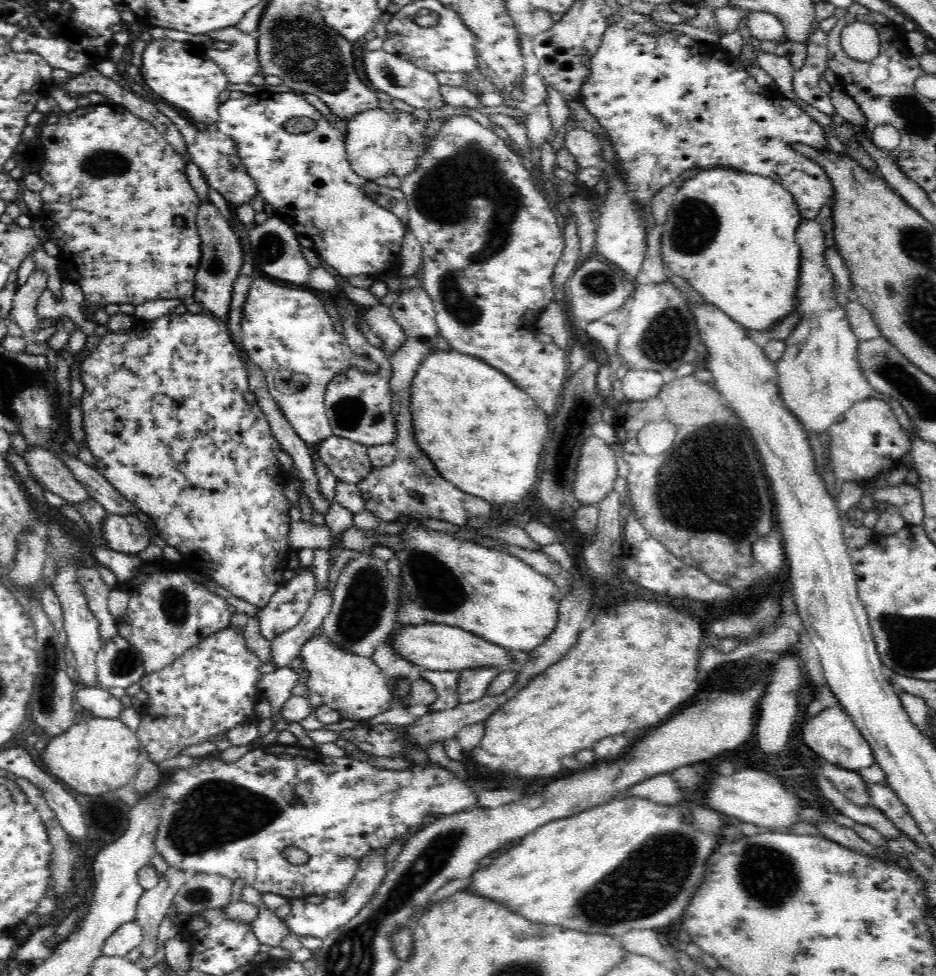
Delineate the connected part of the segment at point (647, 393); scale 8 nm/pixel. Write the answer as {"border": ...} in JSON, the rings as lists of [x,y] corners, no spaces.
{"border":[[[629,370],[622,378],[622,393],[630,401],[646,401],[657,396],[664,385],[658,372]]]}

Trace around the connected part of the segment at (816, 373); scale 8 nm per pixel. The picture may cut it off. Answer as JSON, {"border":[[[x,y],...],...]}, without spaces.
{"border":[[[802,219],[795,236],[796,244],[800,253],[799,285],[796,291],[797,305],[795,312],[801,316],[797,327],[792,330],[790,336],[785,339],[786,351],[784,356],[776,362],[778,374],[778,388],[782,401],[786,408],[800,424],[804,425],[806,433],[826,432],[834,423],[838,422],[850,408],[858,402],[868,398],[884,400],[886,404],[893,403],[890,396],[874,392],[866,376],[862,373],[859,362],[859,350],[861,341],[854,334],[853,329],[846,319],[846,307],[840,305],[834,293],[834,275],[826,267],[826,243],[824,243],[824,231],[815,220]]]}

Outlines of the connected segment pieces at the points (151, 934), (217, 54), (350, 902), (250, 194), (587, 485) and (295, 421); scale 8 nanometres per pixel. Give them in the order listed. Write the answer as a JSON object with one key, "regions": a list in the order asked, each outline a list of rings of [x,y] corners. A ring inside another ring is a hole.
{"regions":[[[[170,868],[158,885],[151,890],[145,890],[142,898],[138,901],[135,921],[143,930],[140,948],[144,959],[150,959],[156,954],[158,928],[160,928],[178,890],[195,875],[192,871]]],[[[231,26],[206,35],[217,41],[230,43],[228,50],[203,48],[205,55],[226,73],[230,84],[247,84],[260,72],[257,53],[260,33],[257,30],[253,34],[246,34]]],[[[380,850],[362,861],[362,864],[358,866],[361,870],[356,874],[352,885],[348,888],[348,891],[342,894],[328,895],[328,898],[319,904],[305,902],[304,899],[289,900],[291,911],[283,920],[289,928],[289,932],[294,932],[297,936],[326,938],[349,920],[352,920],[352,917],[356,916],[368,904],[381,883],[387,878],[386,854],[386,851]]],[[[166,102],[165,104],[160,104],[160,108],[164,108],[164,116],[172,119],[172,123],[176,123],[176,127],[183,134],[188,154],[192,157],[192,161],[198,165],[208,186],[211,186],[222,194],[231,210],[236,205],[250,203],[250,200],[259,194],[257,184],[252,180],[247,170],[244,170],[242,167],[243,164],[241,164],[237,155],[237,146],[232,137],[222,133],[218,129],[198,130],[195,123],[189,120],[189,117],[179,110],[172,112],[170,105]],[[236,166],[239,166],[241,169],[237,169]]],[[[590,436],[582,446],[572,492],[582,505],[599,503],[614,490],[618,477],[616,452],[602,438]]],[[[262,278],[254,279],[245,300],[240,326],[243,347],[252,362],[264,373],[269,394],[284,413],[285,419],[310,448],[316,448],[333,435],[325,406],[327,384],[347,370],[373,373],[379,368],[372,361],[352,352],[343,334],[336,332],[334,320],[326,311],[326,305],[311,289],[308,291],[292,286],[278,286]],[[280,370],[306,374],[304,384],[302,380],[296,380],[292,388],[290,382],[298,376],[286,378],[280,376]],[[280,380],[286,390],[280,388]]]]}

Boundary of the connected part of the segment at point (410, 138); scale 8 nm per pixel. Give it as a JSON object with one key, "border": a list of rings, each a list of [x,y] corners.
{"border":[[[376,107],[355,114],[346,123],[346,130],[348,132],[345,137],[345,149],[350,166],[358,176],[370,181],[373,181],[374,178],[380,178],[380,176],[388,176],[388,174],[408,176],[416,168],[420,156],[424,156],[424,152],[426,152],[426,148],[430,144],[430,140],[424,136],[425,128],[426,121],[418,120],[410,112],[388,112],[381,107]]]}

